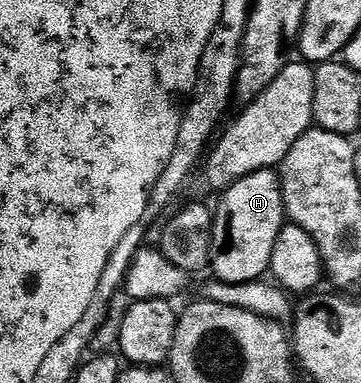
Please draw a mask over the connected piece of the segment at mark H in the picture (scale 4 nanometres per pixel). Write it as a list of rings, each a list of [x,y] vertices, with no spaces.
[[[274,169],[258,170],[241,180],[234,182],[229,189],[222,191],[219,207],[213,210],[213,225],[211,227],[211,264],[210,273],[218,281],[230,285],[258,282],[270,271],[273,244],[277,244],[277,236],[285,225],[283,208],[283,184]]]

